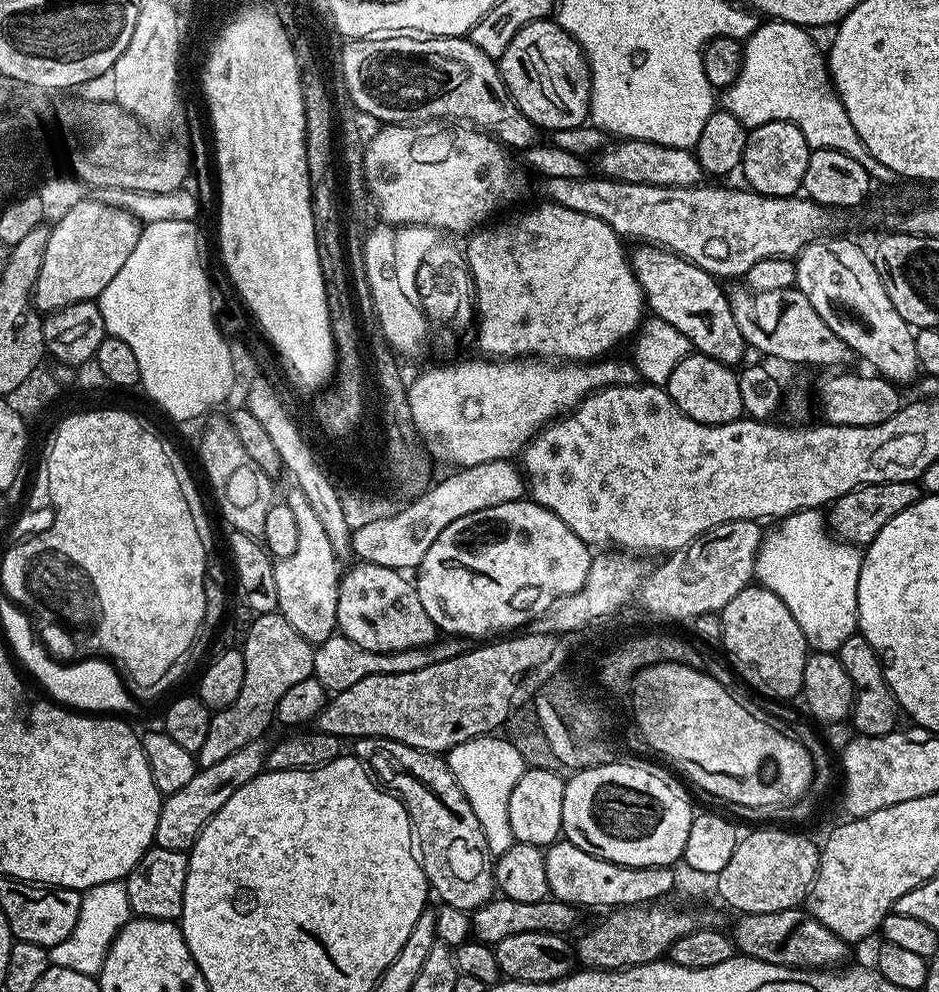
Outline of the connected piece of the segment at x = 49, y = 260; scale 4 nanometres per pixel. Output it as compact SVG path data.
M95 198L80 200L72 204L60 216L60 221L51 225L46 242L46 254L42 254L42 266L38 270L38 278L34 287L32 306L37 312L47 314L59 308L70 306L83 300L95 301L110 286L114 274L122 270L126 258L130 258L130 250L138 246L142 224L124 208L115 208L103 204Z

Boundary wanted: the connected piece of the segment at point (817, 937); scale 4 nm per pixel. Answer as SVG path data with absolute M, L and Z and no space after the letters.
M803 907L774 910L770 914L744 914L737 920L740 921L736 929L731 929L730 935L741 957L770 962L774 966L809 970L832 970L847 961L844 959L848 956L849 941L838 938L834 930L826 930L826 926Z

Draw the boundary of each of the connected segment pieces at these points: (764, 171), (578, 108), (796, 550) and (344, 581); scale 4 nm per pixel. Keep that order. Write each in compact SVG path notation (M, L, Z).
M770 121L748 133L742 173L748 181L747 187L754 192L761 192L763 196L794 196L801 191L804 175L806 174L806 162L808 161L809 146L800 127L790 121Z
M555 19L535 20L522 26L498 58L498 67L512 101L537 128L553 133L589 119L592 71L578 42Z
M804 508L800 512L785 516L773 528L776 529L769 536L767 533L760 542L756 555L755 583L778 594L778 598L786 602L786 610L794 614L794 622L798 622L798 630L802 630L809 649L839 653L842 642L846 642L846 638L857 635L858 632L856 615L861 549L857 545L845 544L844 541L836 539L830 531L825 513L814 508Z
M363 562L353 563L353 568L343 573L338 586L338 614L336 626L339 635L345 636L350 642L362 646L366 650L375 652L405 652L411 648L429 647L435 636L438 636L436 623L426 614L422 606L422 598L418 598L418 590L411 579L408 580L403 571L387 568L386 566L374 566Z

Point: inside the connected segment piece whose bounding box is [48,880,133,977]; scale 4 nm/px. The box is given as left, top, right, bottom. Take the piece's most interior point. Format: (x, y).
(104, 909)

